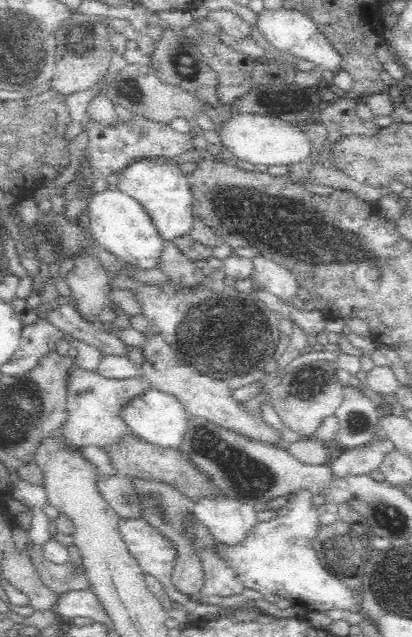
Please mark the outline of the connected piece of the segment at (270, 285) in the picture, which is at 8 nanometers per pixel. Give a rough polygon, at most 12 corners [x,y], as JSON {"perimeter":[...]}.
{"perimeter":[[261,255],[252,261],[253,281],[293,306],[299,287],[290,269]]}

